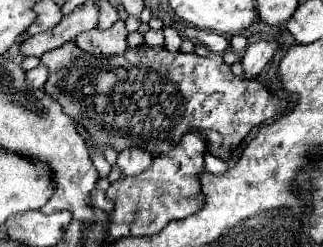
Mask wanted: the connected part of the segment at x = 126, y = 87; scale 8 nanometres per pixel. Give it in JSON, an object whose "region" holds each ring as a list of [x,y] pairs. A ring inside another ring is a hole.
{"region":[[[68,42],[62,48],[54,48],[42,54],[40,60],[50,70],[44,90],[62,104],[74,122],[80,122],[92,134],[92,140],[98,148],[112,144],[116,152],[124,148],[144,148],[152,156],[158,156],[168,152],[170,146],[178,144],[184,134],[196,130],[206,136],[210,154],[212,150],[218,150],[214,156],[224,160],[232,150],[238,148],[238,144],[254,126],[266,122],[266,118],[276,116],[286,106],[284,100],[270,96],[258,80],[242,80],[240,76],[234,76],[230,66],[224,64],[222,56],[216,52],[210,52],[208,58],[202,58],[198,54],[168,52],[160,46],[148,48],[142,44],[138,48],[128,48],[122,56],[94,60],[92,56],[78,50],[74,42]]]}

